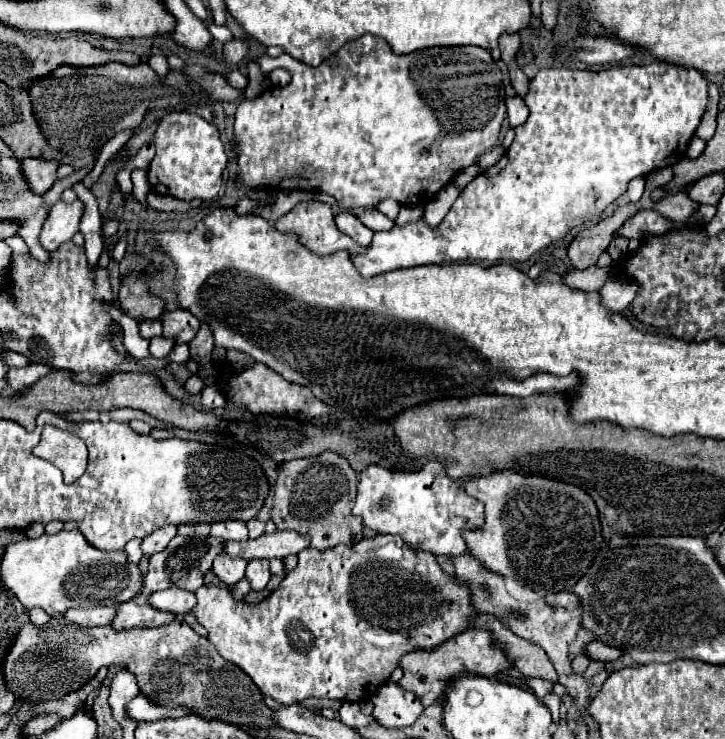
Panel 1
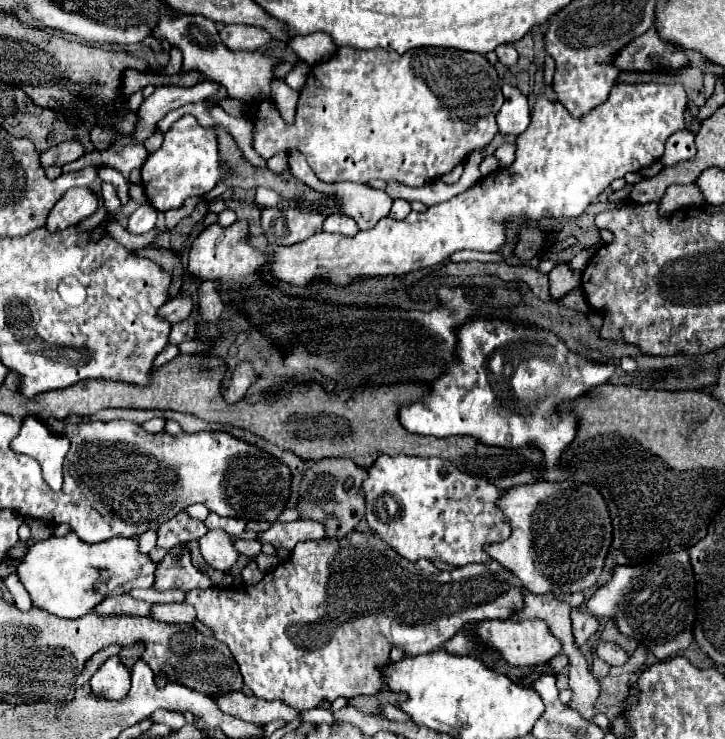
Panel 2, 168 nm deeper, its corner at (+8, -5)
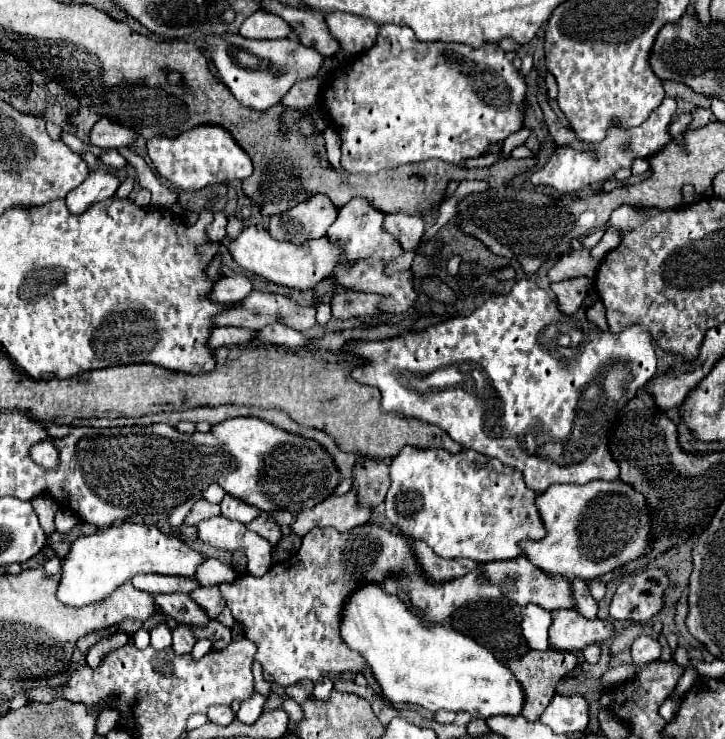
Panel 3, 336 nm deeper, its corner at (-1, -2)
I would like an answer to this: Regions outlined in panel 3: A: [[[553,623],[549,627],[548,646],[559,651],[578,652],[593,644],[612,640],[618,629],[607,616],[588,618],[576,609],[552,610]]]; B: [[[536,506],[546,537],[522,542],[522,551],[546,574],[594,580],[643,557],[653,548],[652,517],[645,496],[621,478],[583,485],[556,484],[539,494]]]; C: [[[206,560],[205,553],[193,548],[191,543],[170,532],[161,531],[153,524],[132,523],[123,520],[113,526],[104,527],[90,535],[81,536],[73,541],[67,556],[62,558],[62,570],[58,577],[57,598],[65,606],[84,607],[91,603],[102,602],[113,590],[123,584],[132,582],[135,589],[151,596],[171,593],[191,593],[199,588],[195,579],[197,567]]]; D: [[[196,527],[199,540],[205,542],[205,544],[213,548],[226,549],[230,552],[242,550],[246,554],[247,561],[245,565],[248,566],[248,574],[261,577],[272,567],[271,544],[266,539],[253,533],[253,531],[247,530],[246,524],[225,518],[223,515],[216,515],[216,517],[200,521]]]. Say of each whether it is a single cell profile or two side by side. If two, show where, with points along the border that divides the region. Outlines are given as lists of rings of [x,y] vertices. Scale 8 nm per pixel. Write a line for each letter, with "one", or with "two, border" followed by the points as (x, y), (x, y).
A: one
B: one
C: two, border (193, 578), (177, 574), (138, 573), (131, 581)
D: one

